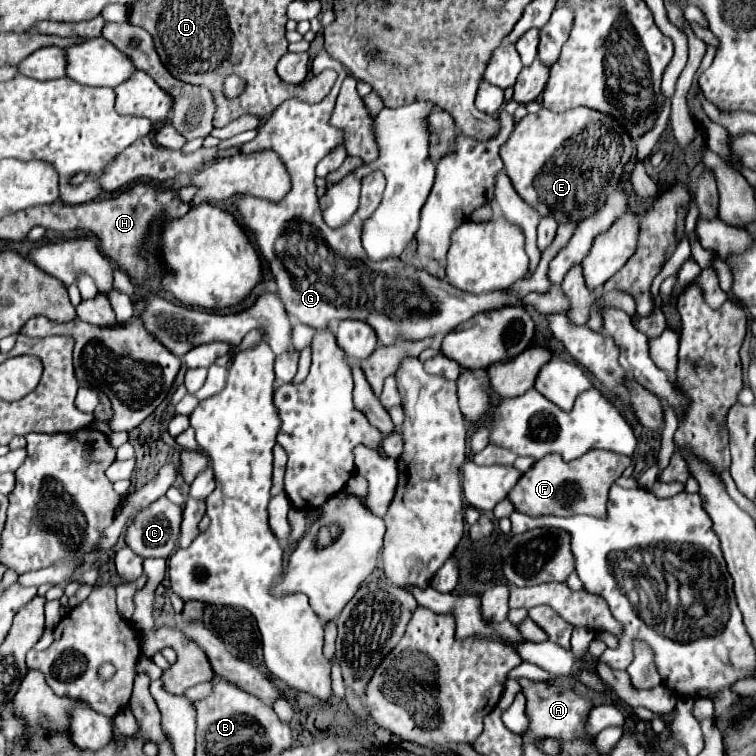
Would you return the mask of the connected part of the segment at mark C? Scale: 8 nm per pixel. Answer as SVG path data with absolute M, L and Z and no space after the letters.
M163 496L133 518L125 542L143 558L169 558L179 538L179 524L181 508Z

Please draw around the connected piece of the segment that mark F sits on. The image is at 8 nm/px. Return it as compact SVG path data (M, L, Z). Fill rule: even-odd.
M587 452L581 458L565 462L559 454L545 456L537 460L511 488L507 498L511 500L517 512L529 516L575 516L589 514L597 518L607 516L607 492L611 484L623 474L623 470L631 464L629 456L615 452Z

